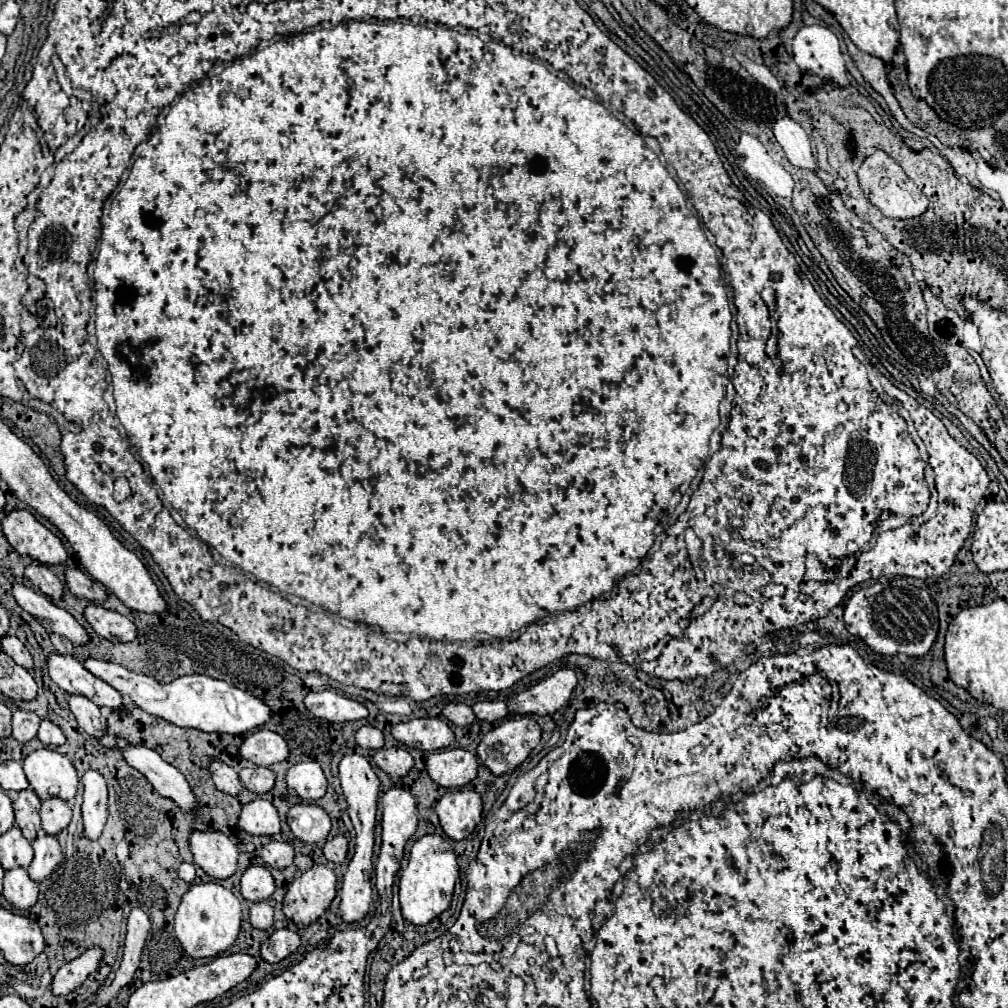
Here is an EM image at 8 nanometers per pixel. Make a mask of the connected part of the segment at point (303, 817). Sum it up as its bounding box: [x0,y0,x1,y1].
[288,802,330,844]

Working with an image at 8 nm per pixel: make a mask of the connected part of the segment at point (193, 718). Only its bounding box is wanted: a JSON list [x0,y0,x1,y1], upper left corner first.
[84,658,272,734]

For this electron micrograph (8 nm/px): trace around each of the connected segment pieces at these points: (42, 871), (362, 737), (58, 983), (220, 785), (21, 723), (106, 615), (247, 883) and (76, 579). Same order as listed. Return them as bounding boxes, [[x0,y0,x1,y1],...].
[[28,830,62,882],[356,726,384,750],[52,948,102,994],[210,760,242,796],[12,710,40,742],[84,604,138,642],[240,866,274,902],[66,566,108,604]]

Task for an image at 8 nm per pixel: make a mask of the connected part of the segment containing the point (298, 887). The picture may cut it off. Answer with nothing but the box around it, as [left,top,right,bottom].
[284,864,336,924]

